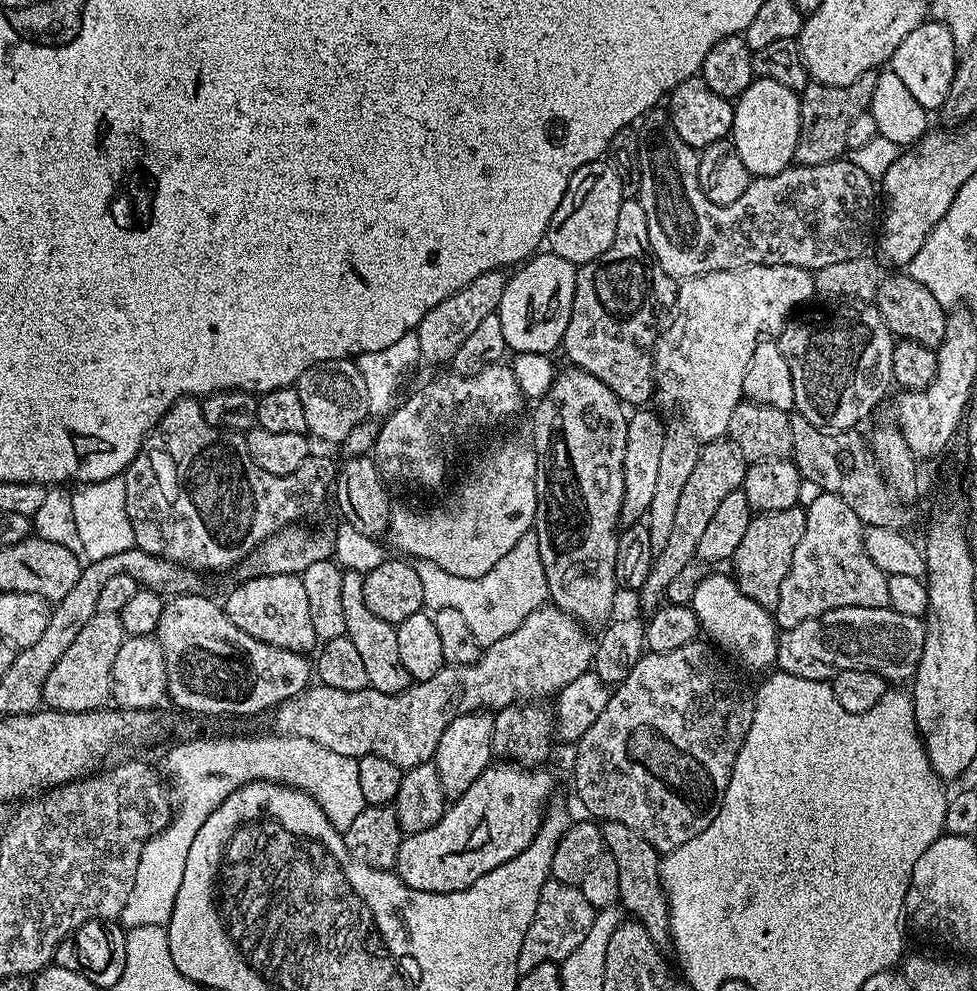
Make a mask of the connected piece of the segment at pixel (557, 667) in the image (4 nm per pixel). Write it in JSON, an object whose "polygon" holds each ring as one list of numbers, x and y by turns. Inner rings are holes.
{"polygon":[[541,606,526,618,526,622,522,622,522,626,518,626,518,630,514,630,514,634,506,634,506,638,487,645,477,664,446,666,438,670,434,678,413,683,404,692,382,694,370,687,358,692,343,692,321,682,316,684,317,688,309,686,299,696,285,700,275,709,275,731,286,736,308,738,310,742,318,742,318,746,326,746,326,750,334,750,334,754,357,758,381,756,402,770,426,764,435,757,438,738,442,738,446,726,459,716,468,712,509,708,511,704,521,702,540,702,543,696,555,697,566,685,574,682,574,678,589,671,594,644,591,639,588,641,584,631,585,625,569,612,555,606]]}

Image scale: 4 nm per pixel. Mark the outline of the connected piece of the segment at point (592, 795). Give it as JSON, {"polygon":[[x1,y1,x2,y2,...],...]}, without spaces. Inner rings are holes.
{"polygon":[[693,642,686,646,678,646,678,650,669,652,645,651,638,666,630,670,629,676,623,682,615,685,614,691,606,702,606,710,598,714,598,720,594,722,594,726,590,726,590,730,586,730,586,734,582,734,582,738,574,744,576,748,576,796,580,799,581,806,588,811,585,813,600,822,613,820,622,822,622,826,630,826,630,830,642,834,642,838,646,838,646,842,650,842,650,846,654,846,661,854,678,850,678,846,686,846,690,838,698,838,698,834,702,834,702,830,706,830,706,826,714,822,726,790,730,786,738,750,742,750,742,742,746,742,746,734,750,734,750,722,754,722,756,702,750,688,748,692,747,686,724,665,723,658,725,657,711,643,700,643]]}

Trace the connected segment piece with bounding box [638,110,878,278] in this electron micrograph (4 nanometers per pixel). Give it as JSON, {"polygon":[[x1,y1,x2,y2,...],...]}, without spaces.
{"polygon":[[667,111,649,112,639,121,638,128,644,134,656,132,649,140,647,137,640,150,642,182,638,199,642,210,646,210,652,252,669,278,749,268,752,264,785,264,815,270,830,266,830,262,858,258,869,251,868,239,871,236,873,239,874,225,878,220,878,188,874,180,849,158,822,162,818,166,793,163,773,176,755,177,738,202,715,204,702,194,696,177,700,165,697,149,678,138]]}

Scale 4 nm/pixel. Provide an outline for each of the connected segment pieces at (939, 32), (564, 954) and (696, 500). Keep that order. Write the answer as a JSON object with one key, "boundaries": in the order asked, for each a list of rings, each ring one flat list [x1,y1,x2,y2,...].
{"boundaries":[[[925,22,918,26,918,30,910,30,910,34,902,38,898,50,894,50,892,55,890,69,910,90,919,106,940,110,952,85,957,63,958,49,948,27,939,22]],[[549,878,546,886,542,886,542,894,538,894,534,922,530,922,530,930,526,930,526,938,522,938,522,950,518,950,520,973,534,970,534,966,539,964,559,964,570,958,574,949,582,946,590,926,594,926,597,911,597,908,590,906,590,902,586,902,586,894,582,894,577,885]],[[721,438,701,447,698,462,694,462,694,471,686,481,686,486,682,486,670,538,666,541,666,546,658,550,650,574,638,590,640,608,644,614,651,614,661,607,670,582,674,582,674,578,678,578,678,574,682,574,682,570,686,570,686,566,697,559,698,542,706,531,706,525,710,518,714,518,719,504,726,499,726,494,737,491,743,485,745,471,746,462,731,440]]]}

